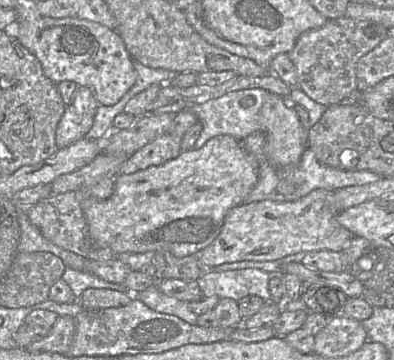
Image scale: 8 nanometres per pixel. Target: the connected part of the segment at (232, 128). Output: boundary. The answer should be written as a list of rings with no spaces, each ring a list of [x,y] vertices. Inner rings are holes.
[[[242,89],[225,94],[224,96],[211,99],[202,104],[191,104],[186,109],[194,113],[203,128],[196,143],[195,150],[202,148],[210,139],[220,136],[229,135],[238,140],[243,140],[249,135],[261,131],[260,110],[270,92],[260,89]],[[247,97],[254,98],[254,104],[250,107],[243,107],[241,100]]]

